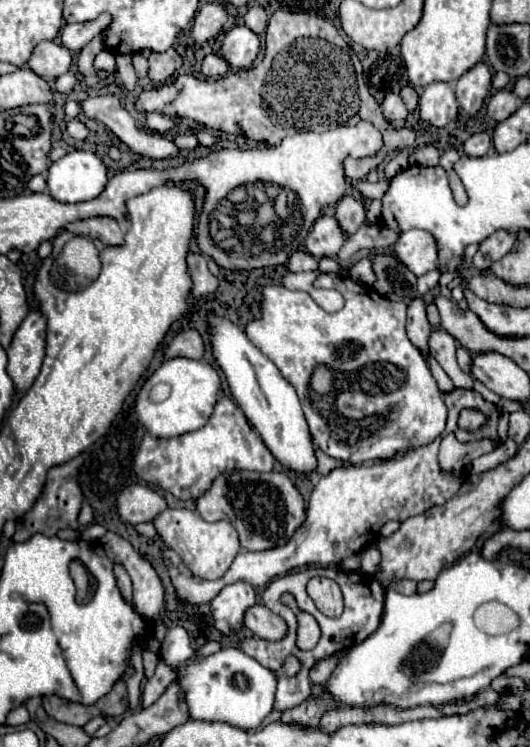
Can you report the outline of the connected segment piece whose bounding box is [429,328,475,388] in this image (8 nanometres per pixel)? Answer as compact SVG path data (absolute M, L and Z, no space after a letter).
M433 328L429 336L429 352L441 364L441 368L449 374L455 386L465 388L469 382L475 382L471 374L463 372L455 358L455 338L443 328Z

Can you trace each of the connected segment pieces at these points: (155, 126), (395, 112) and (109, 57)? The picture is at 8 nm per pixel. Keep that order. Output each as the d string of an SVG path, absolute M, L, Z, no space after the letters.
M157 112L148 113L146 117L146 127L164 133L174 127L173 121L165 115L159 114Z
M389 92L389 94L385 96L381 108L383 108L385 118L387 118L391 124L395 124L395 126L403 126L403 124L405 124L407 108L405 108L405 104L403 104L403 100L401 100L399 94Z
M103 50L103 52L97 54L97 64L99 64L99 70L113 72L113 68L115 68L115 56L111 52Z

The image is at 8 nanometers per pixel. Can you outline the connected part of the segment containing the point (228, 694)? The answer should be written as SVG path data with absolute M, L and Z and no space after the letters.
M177 626L169 630L161 658L167 660L167 664L179 668L177 680L185 692L185 702L193 720L227 722L237 728L251 730L257 728L273 710L279 672L261 666L255 658L241 652L239 648L225 648L207 658L193 660L195 650L189 646L189 636L183 628Z

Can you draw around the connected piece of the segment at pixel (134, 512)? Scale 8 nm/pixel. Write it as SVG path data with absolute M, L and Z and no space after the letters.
M131 484L117 498L117 512L129 524L151 522L165 508L165 498L147 484Z

